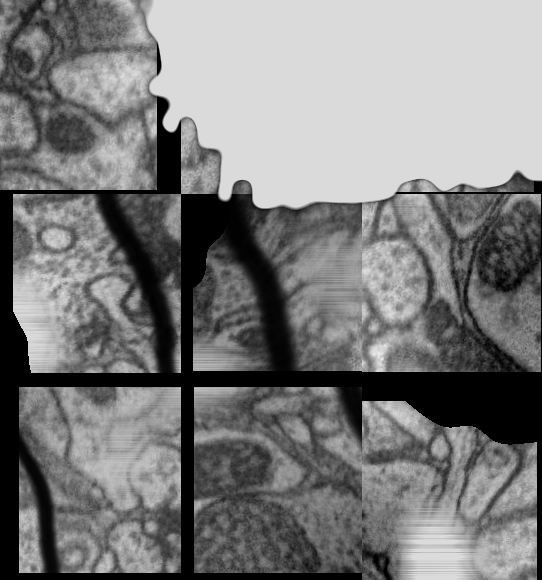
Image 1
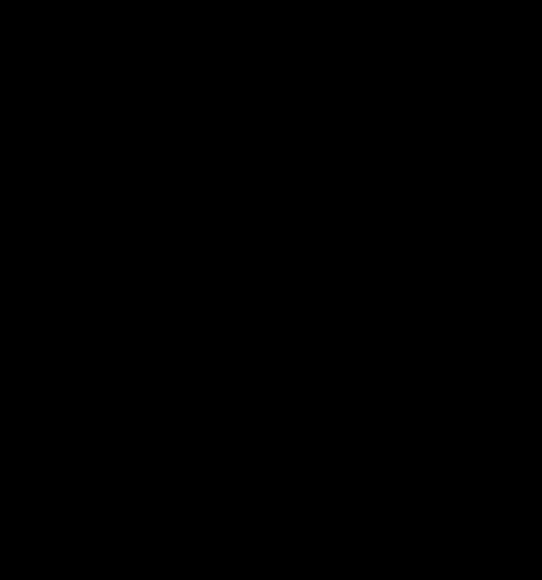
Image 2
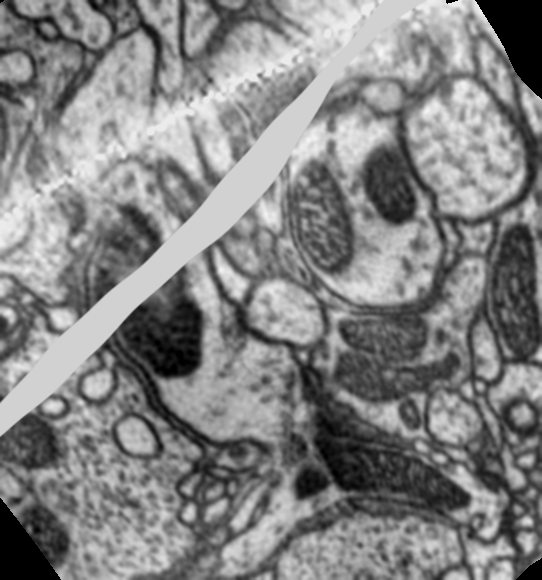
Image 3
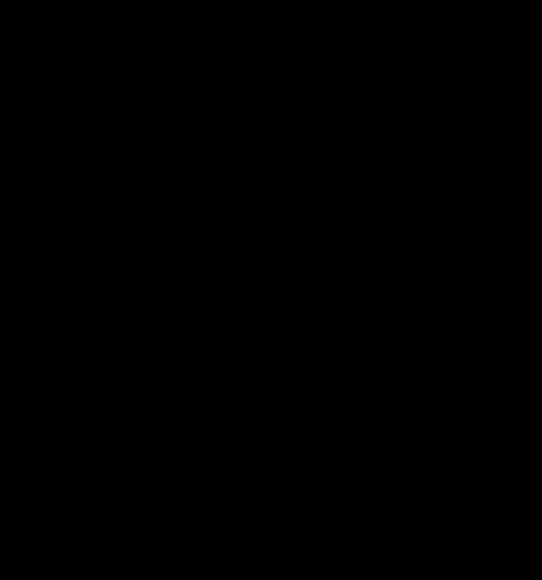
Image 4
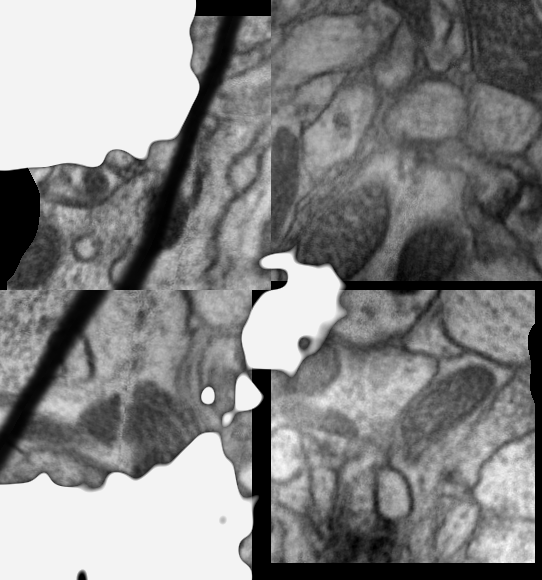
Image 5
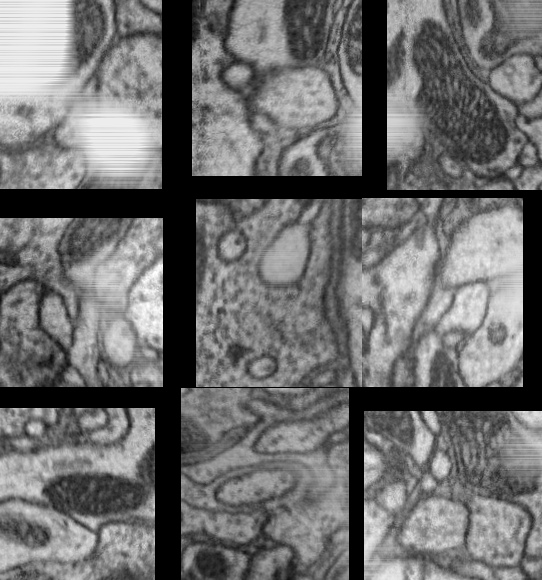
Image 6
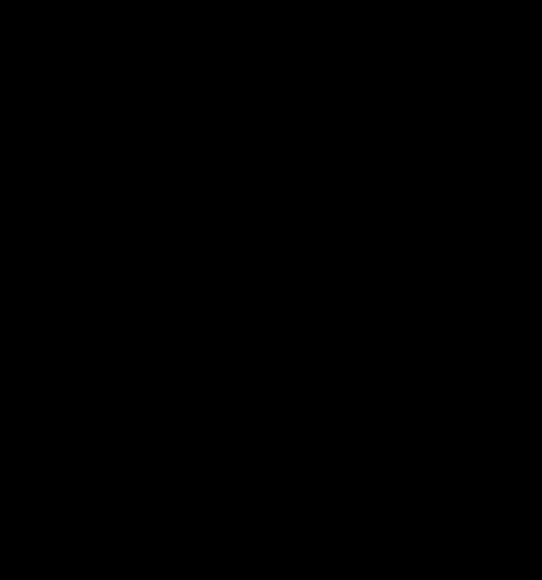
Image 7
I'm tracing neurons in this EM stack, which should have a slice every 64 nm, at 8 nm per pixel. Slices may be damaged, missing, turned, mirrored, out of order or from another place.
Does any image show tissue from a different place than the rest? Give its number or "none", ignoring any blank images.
none

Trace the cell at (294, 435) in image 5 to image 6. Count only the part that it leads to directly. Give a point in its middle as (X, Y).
(518, 80)

